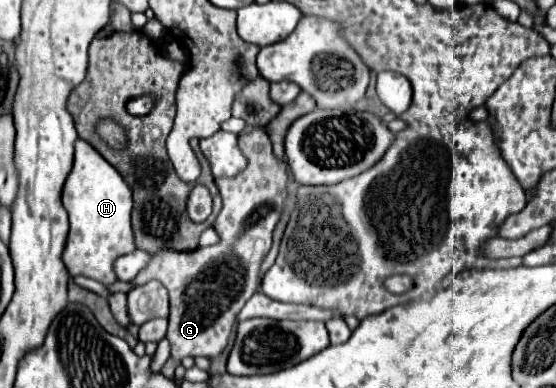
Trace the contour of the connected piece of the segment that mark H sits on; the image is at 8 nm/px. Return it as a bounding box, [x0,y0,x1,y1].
[63,139,135,285]

